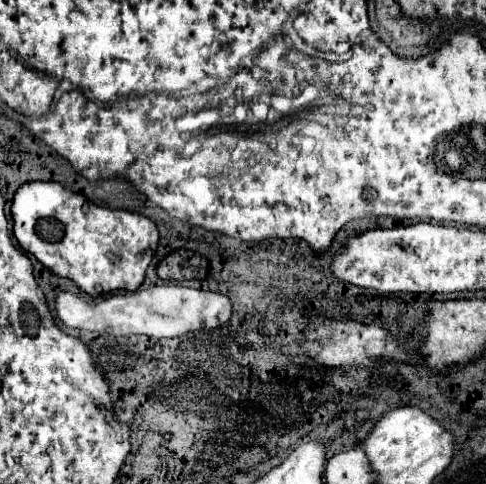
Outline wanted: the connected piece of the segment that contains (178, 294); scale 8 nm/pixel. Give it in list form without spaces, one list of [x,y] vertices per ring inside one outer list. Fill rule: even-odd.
[[[164,282],[162,286],[140,288],[136,292],[114,294],[100,304],[88,304],[82,296],[68,290],[56,290],[56,314],[58,318],[79,330],[106,332],[112,336],[126,334],[148,334],[156,338],[174,338],[178,334],[198,330],[198,328],[216,328],[230,320],[230,300],[216,292],[188,288],[180,282]]]

